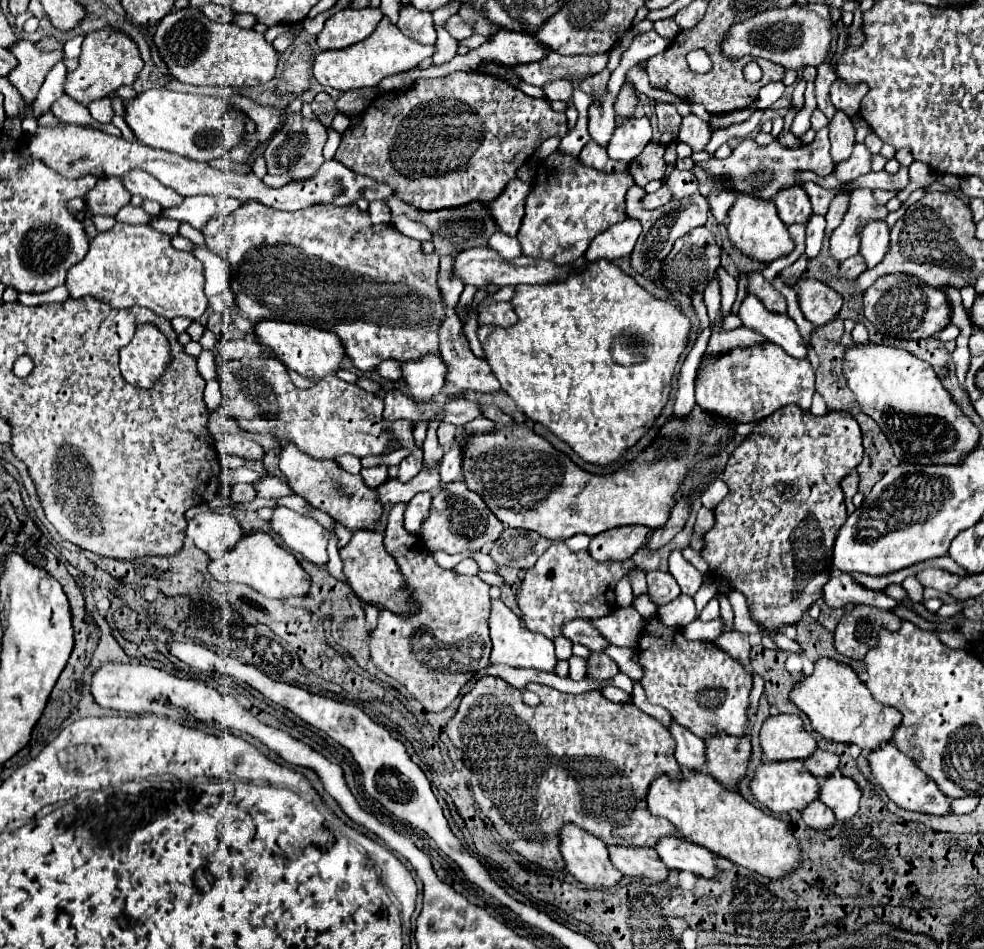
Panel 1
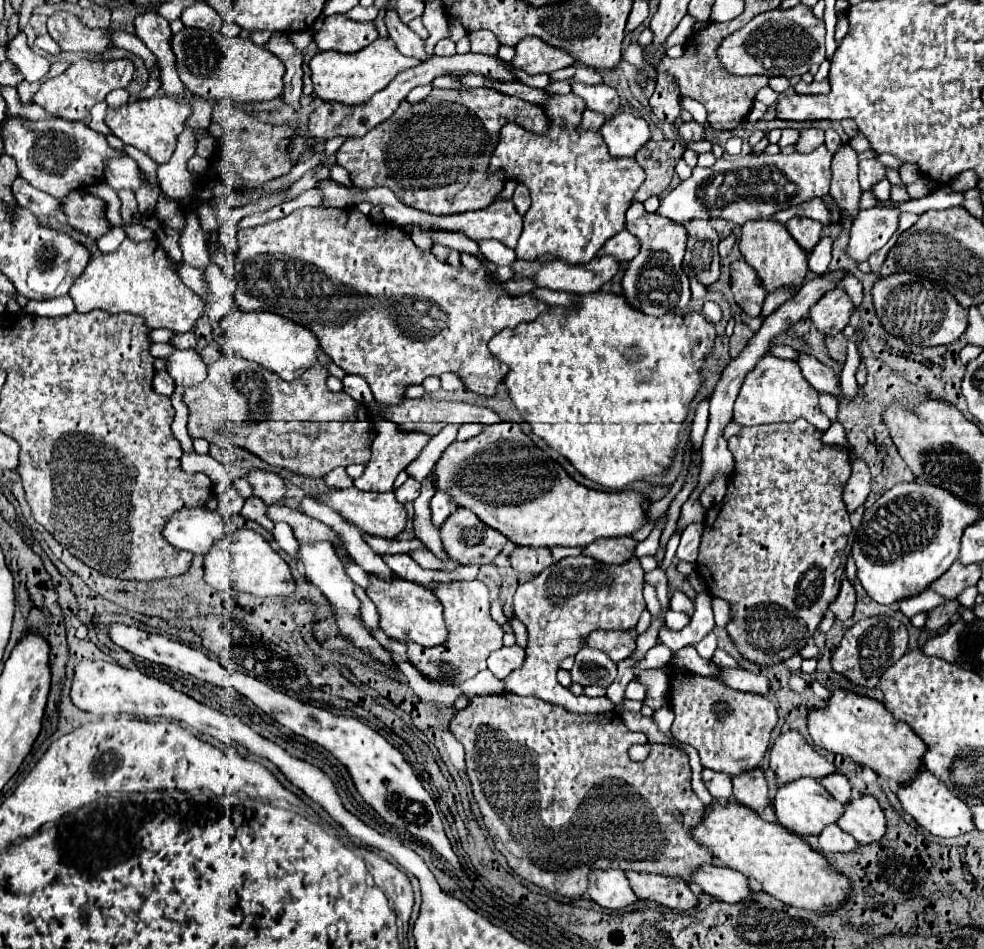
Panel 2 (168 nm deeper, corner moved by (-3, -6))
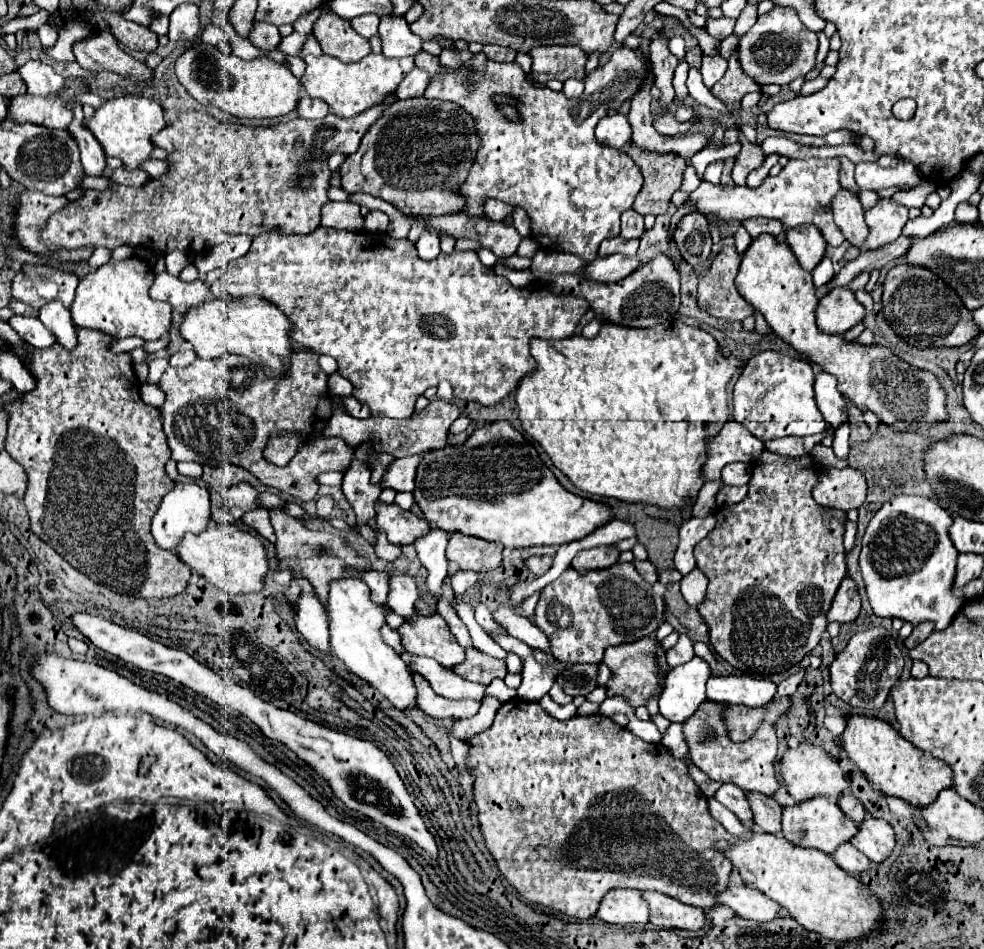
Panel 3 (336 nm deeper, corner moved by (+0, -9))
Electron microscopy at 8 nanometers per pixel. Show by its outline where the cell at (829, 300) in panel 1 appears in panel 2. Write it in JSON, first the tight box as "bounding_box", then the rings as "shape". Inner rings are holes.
{"bounding_box":[810,287,854,335],"shape":[[[838,287],[834,291],[828,291],[810,309],[810,319],[818,331],[826,335],[836,335],[848,325],[852,313],[854,313],[854,303],[850,301],[848,293]]]}

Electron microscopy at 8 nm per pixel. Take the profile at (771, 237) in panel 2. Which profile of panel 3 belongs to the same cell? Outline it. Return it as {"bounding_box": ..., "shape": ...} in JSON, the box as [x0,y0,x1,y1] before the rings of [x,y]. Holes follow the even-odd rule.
{"bounding_box":[735,234,947,432],"shape":[[[759,234],[753,238],[743,254],[735,284],[739,294],[765,316],[771,330],[797,352],[807,354],[807,360],[821,366],[823,372],[833,374],[837,378],[839,392],[851,398],[861,410],[873,410],[879,420],[901,432],[917,430],[923,424],[929,426],[947,418],[945,392],[931,372],[923,372],[901,362],[889,348],[851,344],[817,328],[815,308],[819,298],[811,272],[797,264],[791,248],[785,242],[779,242],[777,236]]]}

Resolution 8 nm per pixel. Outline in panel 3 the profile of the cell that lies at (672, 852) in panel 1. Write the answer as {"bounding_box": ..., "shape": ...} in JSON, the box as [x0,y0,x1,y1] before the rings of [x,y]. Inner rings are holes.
{"bounding_box":[717,884,779,922],"shape":[[[745,884],[727,886],[727,890],[717,894],[717,902],[733,908],[737,916],[757,922],[767,922],[779,916],[779,906],[775,902],[771,902],[763,892]]]}

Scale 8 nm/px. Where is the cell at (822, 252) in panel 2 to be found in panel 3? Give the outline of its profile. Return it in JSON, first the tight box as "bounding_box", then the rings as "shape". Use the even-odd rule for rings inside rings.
{"bounding_box":[813,256,835,288],"shape":[[[825,256],[825,258],[815,266],[815,270],[813,270],[813,284],[815,284],[817,288],[823,288],[823,286],[827,284],[827,280],[831,280],[833,274],[835,274],[835,272],[833,272],[831,260],[829,260],[829,256]]]}

